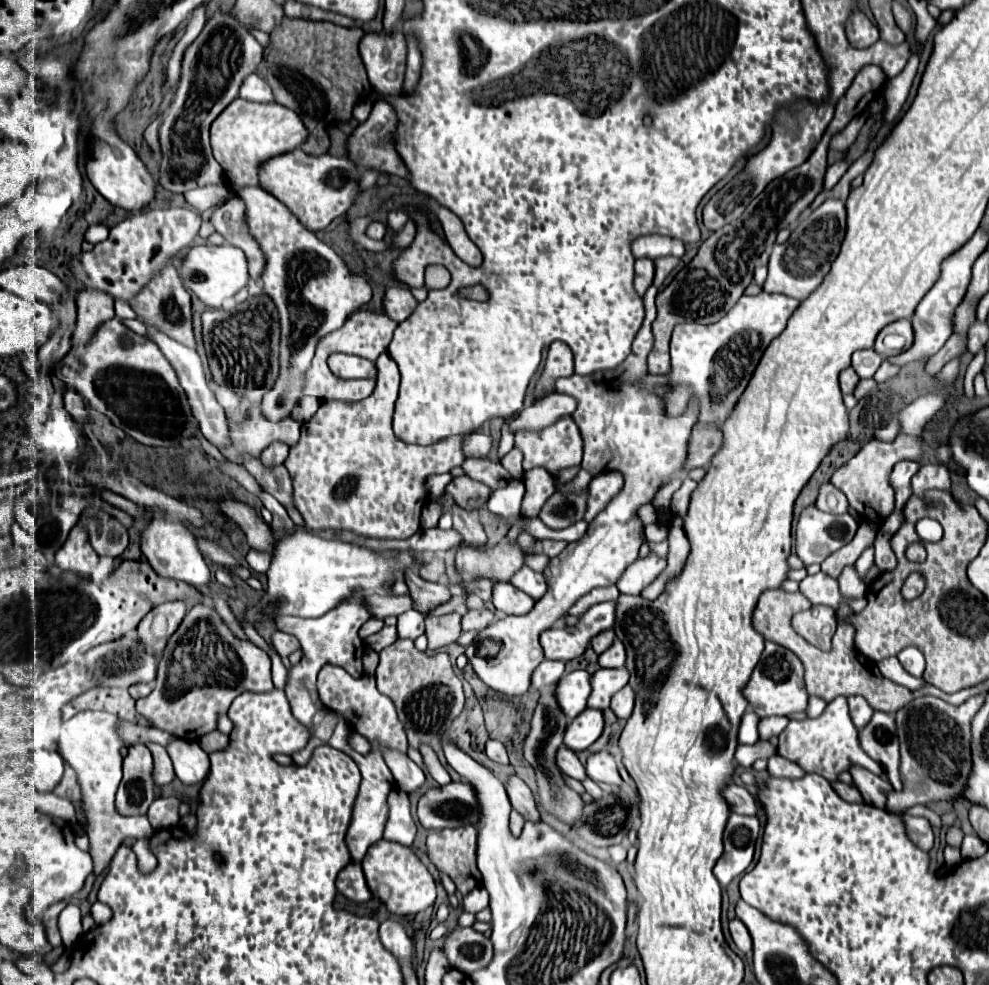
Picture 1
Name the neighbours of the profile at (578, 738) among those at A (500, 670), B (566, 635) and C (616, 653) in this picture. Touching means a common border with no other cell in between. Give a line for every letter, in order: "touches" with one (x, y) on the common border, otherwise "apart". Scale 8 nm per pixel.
A: apart
B: apart
C: apart

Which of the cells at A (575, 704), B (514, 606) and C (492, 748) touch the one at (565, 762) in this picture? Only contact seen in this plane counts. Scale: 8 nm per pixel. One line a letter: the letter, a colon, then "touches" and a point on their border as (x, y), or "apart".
A: apart
B: apart
C: apart

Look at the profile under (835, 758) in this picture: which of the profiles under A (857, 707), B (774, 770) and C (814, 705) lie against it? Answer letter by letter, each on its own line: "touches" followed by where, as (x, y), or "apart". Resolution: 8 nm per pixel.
A: touches (849, 715)
B: touches (792, 761)
C: touches (818, 715)

